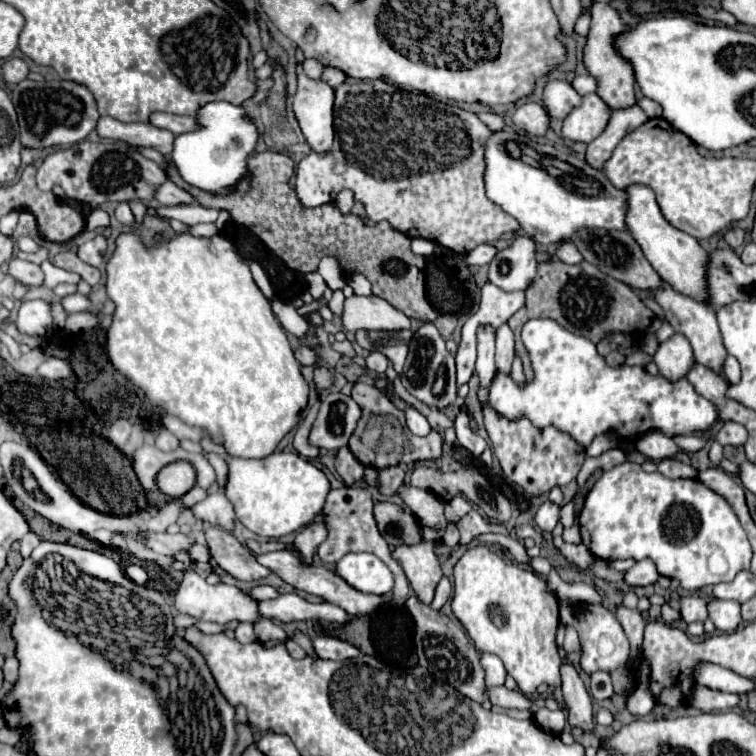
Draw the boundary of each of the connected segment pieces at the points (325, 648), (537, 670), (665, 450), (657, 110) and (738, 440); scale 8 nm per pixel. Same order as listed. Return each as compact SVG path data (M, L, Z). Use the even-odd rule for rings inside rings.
M331 636L315 638L313 646L319 658L325 658L325 660L347 660L347 658L355 658L361 654L353 644L343 642L339 638L331 638Z
M485 544L467 548L453 568L453 578L455 596L451 608L475 648L499 656L525 696L533 696L541 682L559 686L561 660L555 646L559 600L547 590L547 582L529 568L503 562Z
M657 430L645 434L645 436L635 444L635 448L637 448L643 456L647 456L647 458L651 458L651 460L671 458L671 456L675 456L675 454L679 452L677 444L675 444L669 436L661 434L661 432L657 432Z
M641 98L637 104L639 104L639 108L647 114L647 118L659 118L659 116L661 116L661 106L659 106L655 100L651 100L651 98Z
M723 422L721 430L715 434L715 440L723 446L743 446L747 442L747 430L737 422Z

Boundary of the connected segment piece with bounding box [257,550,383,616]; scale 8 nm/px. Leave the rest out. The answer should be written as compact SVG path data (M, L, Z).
M281 550L281 552L269 552L269 554L261 554L257 556L257 562L263 564L265 568L269 568L273 574L277 574L283 582L291 584L293 588L297 590L303 590L307 594L313 594L313 596L319 596L335 606L341 606L347 614L351 616L359 616L359 614L371 614L375 608L379 608L383 604L383 598L381 596L375 596L375 594L363 594L355 588L351 588L343 578L339 578L337 574L333 574L331 570L323 568L323 566L305 566L299 562L299 556L293 556L291 552L287 550Z

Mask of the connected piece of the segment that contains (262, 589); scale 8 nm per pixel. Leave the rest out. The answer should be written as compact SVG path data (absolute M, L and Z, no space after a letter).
M257 586L257 588L251 590L251 596L253 596L255 600L271 600L271 598L277 598L279 594L277 594L277 590L271 588L271 586Z

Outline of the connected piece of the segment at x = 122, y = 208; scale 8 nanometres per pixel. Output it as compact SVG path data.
M121 202L121 204L117 206L117 210L115 210L115 218L117 218L121 224L125 224L125 226L133 226L133 224L135 224L133 212L131 212L131 208L129 208L127 202Z

